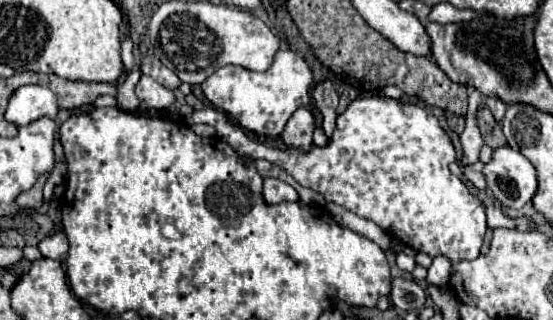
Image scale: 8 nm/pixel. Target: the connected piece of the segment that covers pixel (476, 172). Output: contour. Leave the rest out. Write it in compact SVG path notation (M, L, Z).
M482 162L464 166L464 178L470 180L470 182L472 182L476 188L480 188L480 190L486 188L486 180L484 180L484 176L482 176L482 166L484 166Z

